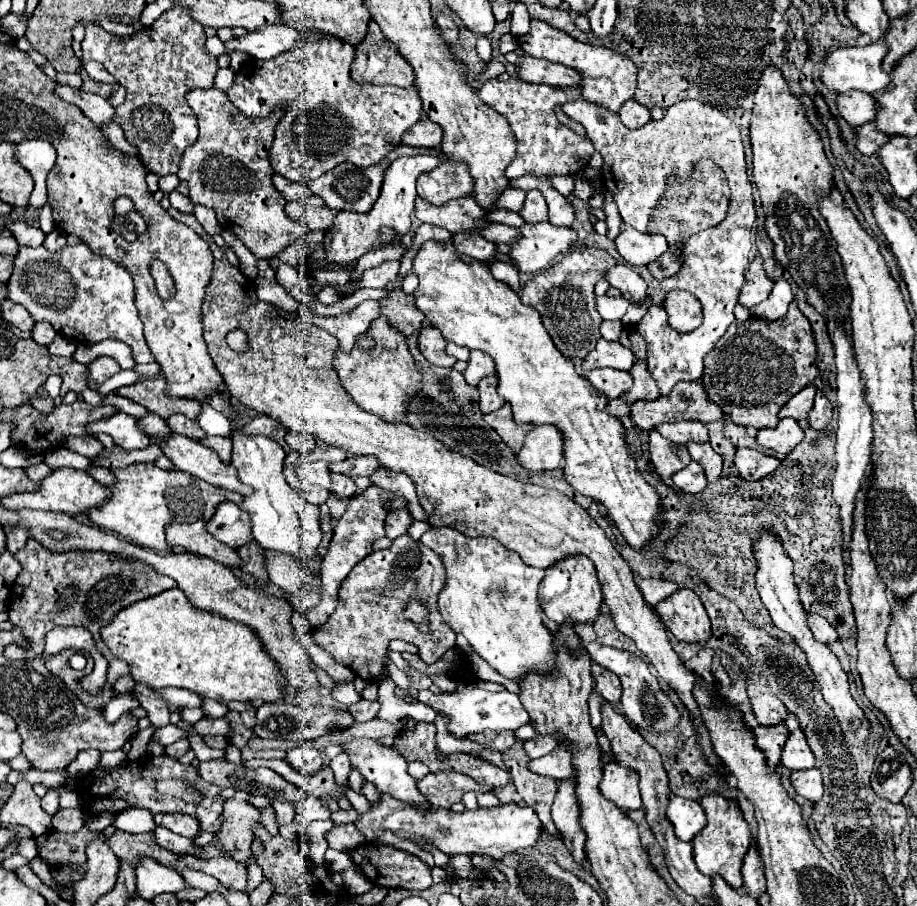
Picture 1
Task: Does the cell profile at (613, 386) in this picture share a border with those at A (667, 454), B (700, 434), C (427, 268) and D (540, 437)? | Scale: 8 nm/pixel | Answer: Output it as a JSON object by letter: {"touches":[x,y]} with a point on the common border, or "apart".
{"A":"apart","B":"apart","C":{"touches":[594,386]},"D":"apart"}

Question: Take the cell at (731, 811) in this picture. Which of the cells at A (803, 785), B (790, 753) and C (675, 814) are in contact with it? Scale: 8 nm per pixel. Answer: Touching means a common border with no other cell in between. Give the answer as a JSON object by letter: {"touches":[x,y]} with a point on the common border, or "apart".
{"A":"apart","B":"apart","C":{"touches":[705,821]}}

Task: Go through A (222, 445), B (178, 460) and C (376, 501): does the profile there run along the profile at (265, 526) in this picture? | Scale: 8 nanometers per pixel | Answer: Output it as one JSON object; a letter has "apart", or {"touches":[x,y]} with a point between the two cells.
{"A":{"touches":[231,450]},"B":{"touches":[240,480]},"C":{"touches":[321,589]}}

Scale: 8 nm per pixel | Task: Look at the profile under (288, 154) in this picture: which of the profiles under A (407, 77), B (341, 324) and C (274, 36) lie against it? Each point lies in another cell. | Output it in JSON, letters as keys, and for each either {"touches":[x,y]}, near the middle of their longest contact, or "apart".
{"A":{"touches":[371,83]},"B":"apart","C":{"touches":[279,53]}}

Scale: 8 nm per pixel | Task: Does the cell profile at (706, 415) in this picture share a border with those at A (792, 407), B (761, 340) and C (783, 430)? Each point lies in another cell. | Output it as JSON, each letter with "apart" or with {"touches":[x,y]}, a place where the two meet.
{"A":"apart","B":{"touches":[712,401]},"C":"apart"}

